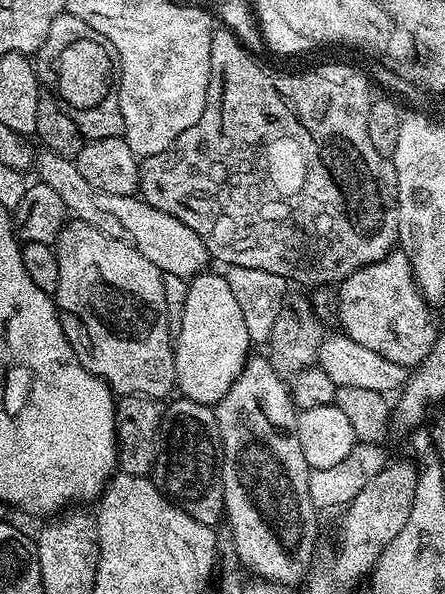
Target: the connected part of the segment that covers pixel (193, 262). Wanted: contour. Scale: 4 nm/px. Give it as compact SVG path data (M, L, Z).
M47 150L41 151L34 160L34 172L37 172L39 183L54 186L54 190L62 197L69 217L94 226L102 234L110 238L118 238L138 250L160 272L178 274L185 278L200 275L209 267L210 257L206 250L206 242L186 226L186 222L178 222L170 214L150 206L139 195L123 196L122 194L106 194L96 187L90 186L86 178L78 171L75 160L67 160Z

